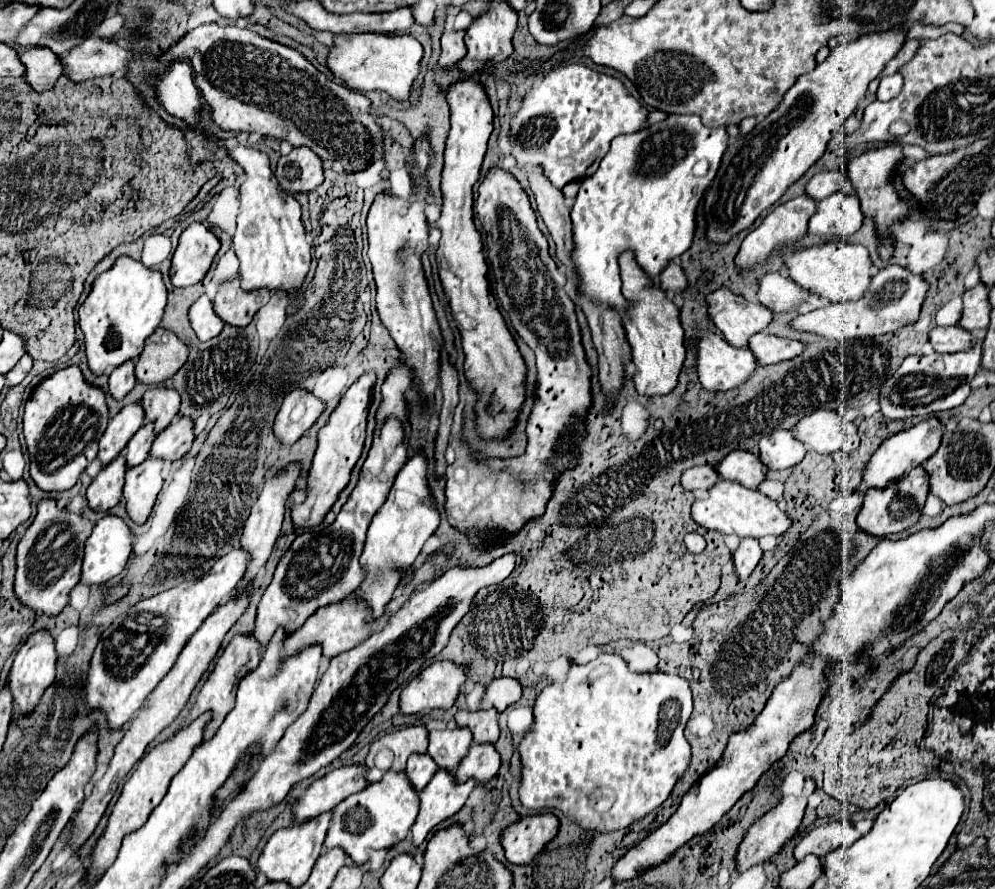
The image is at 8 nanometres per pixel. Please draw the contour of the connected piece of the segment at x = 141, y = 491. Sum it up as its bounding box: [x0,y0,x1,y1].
[124,459,162,525]

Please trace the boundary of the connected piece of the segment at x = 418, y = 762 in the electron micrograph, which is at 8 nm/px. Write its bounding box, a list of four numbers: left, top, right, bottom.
[404,753,438,791]

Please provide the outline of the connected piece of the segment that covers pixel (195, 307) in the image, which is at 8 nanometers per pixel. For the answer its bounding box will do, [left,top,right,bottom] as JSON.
[188,295,224,341]

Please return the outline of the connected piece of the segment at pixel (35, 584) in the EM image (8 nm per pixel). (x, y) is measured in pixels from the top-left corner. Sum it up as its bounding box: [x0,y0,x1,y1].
[14,499,92,617]

